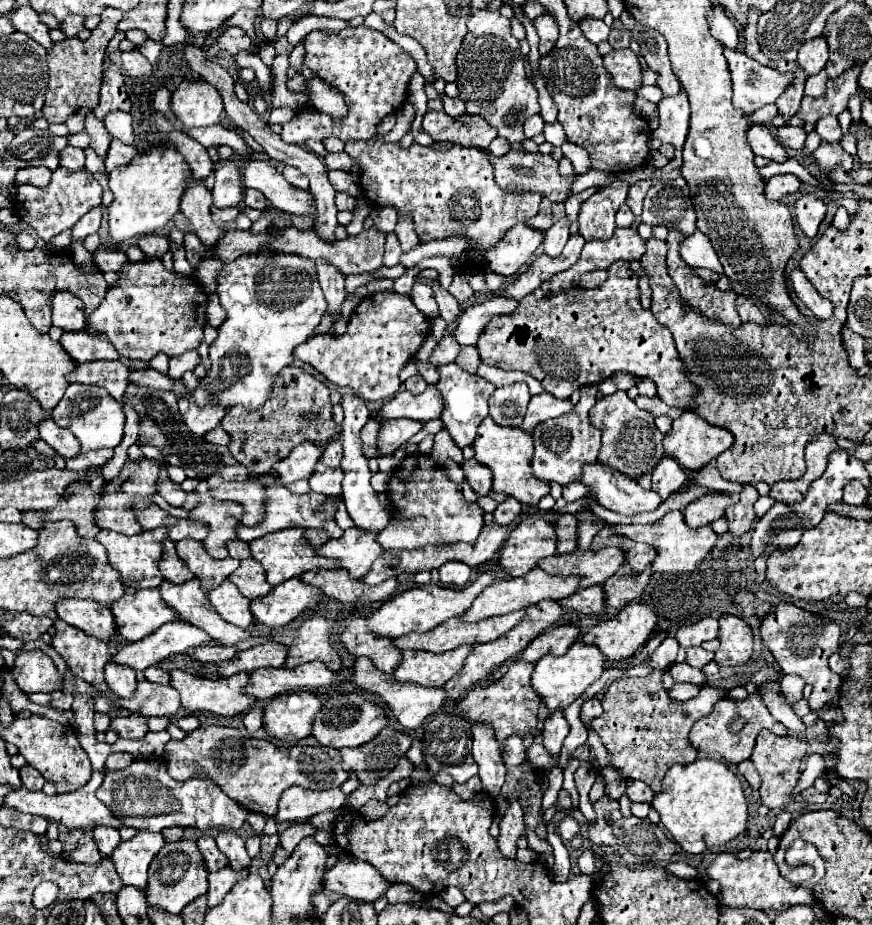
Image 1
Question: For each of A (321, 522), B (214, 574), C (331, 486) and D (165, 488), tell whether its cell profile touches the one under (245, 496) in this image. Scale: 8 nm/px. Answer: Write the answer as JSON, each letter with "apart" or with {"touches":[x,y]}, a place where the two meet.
{"A":{"touches":[265,512]},"B":"apart","C":"apart","D":"apart"}

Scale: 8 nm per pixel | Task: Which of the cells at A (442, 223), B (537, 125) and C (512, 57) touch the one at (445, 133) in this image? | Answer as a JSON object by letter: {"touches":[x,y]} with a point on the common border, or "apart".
{"A":{"touches":[458,145]},"B":"apart","C":{"touches":[484,120]}}

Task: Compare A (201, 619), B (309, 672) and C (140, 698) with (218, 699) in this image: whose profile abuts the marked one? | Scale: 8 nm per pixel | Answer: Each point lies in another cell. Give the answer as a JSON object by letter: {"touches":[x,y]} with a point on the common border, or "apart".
{"A":"apart","B":{"touches":[251,694]},"C":{"touches":[176,692]}}

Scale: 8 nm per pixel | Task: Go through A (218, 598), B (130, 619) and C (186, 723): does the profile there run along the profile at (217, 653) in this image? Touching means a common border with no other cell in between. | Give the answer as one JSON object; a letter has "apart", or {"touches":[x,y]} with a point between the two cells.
{"A":"apart","B":"apart","C":"apart"}

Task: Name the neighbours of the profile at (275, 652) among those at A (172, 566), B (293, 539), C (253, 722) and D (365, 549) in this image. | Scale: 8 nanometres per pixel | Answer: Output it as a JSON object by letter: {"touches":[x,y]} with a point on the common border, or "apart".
{"A":"apart","B":"apart","C":"apart","D":"apart"}

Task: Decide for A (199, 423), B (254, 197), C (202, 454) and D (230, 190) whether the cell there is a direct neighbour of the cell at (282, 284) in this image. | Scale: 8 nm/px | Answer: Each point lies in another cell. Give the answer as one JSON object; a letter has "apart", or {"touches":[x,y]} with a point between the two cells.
{"A":{"touches":[202,406]},"B":"apart","C":{"touches":[142,384]},"D":"apart"}

